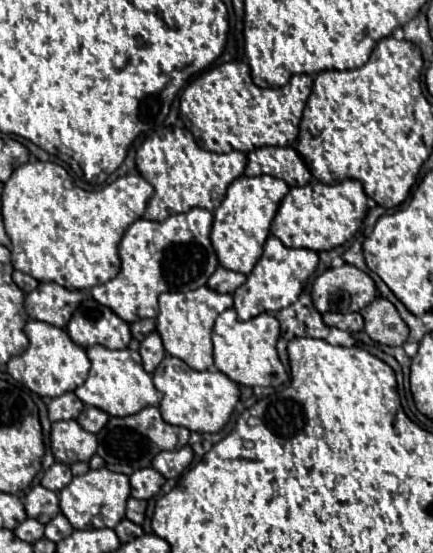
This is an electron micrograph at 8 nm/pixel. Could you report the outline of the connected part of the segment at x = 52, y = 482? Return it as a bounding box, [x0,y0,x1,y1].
[40,462,72,492]

